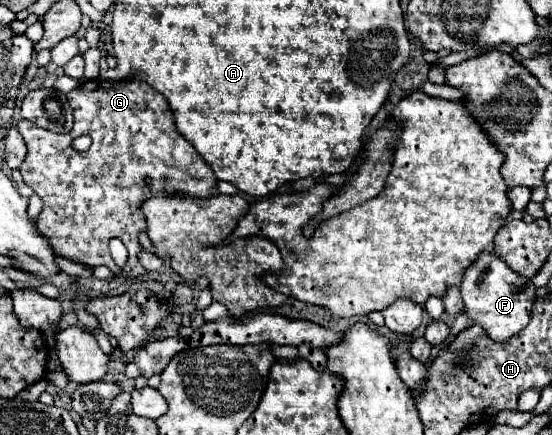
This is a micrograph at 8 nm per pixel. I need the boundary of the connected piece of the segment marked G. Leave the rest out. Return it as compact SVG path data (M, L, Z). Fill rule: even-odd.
M91 79L83 83L81 87L67 93L67 99L73 107L75 123L69 133L51 133L47 129L37 127L31 121L17 121L17 129L25 139L27 145L27 157L21 163L19 171L23 175L23 181L41 197L43 211L37 219L37 229L51 241L51 247L55 253L69 257L71 261L95 267L95 265L107 265L113 275L127 275L127 277L139 277L145 273L145 269L139 265L137 253L139 253L139 239L137 235L145 231L145 217L139 211L139 203L151 197L157 191L177 191L187 193L191 197L211 197L217 195L217 177L209 169L209 165L203 161L203 157L197 153L197 149L177 131L173 113L169 109L167 99L149 87L141 79L123 79L123 81L107 81L107 79ZM89 135L93 139L93 145L79 153L71 147L71 141L75 137ZM117 237L125 243L129 249L129 259L125 267L117 267L109 253L109 239Z

